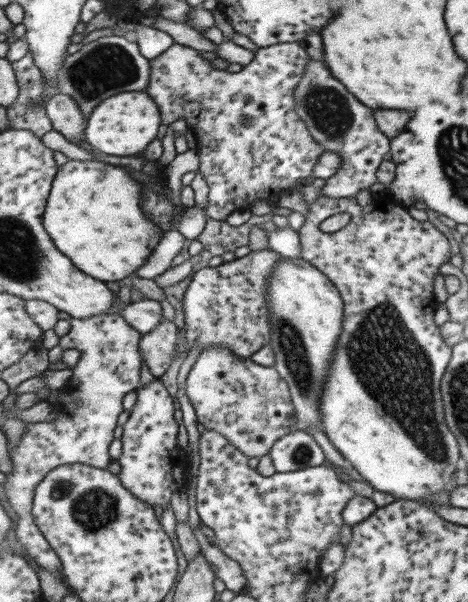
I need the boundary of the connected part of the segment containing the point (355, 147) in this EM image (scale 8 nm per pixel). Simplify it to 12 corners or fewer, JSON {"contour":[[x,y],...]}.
{"contour":[[308,60],[294,111],[340,154],[323,196],[378,187],[390,139],[322,62]]}

